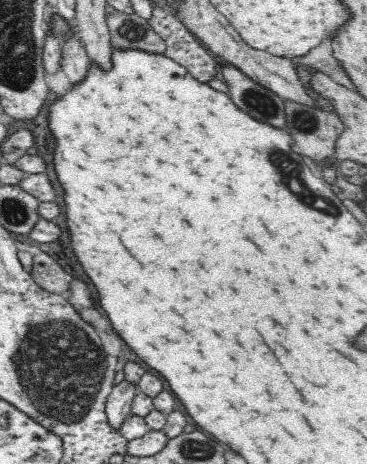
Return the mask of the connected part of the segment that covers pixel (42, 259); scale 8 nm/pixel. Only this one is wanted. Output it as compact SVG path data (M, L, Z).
M46 249L33 256L32 262L30 276L42 290L60 295L71 288L72 277L57 264Z

